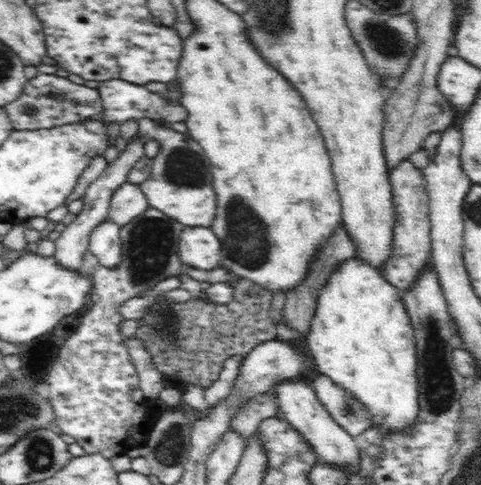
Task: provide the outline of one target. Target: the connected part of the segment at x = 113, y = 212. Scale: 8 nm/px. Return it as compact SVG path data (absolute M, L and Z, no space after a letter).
M125 183L116 187L108 200L108 217L117 225L126 225L150 208L138 184Z

